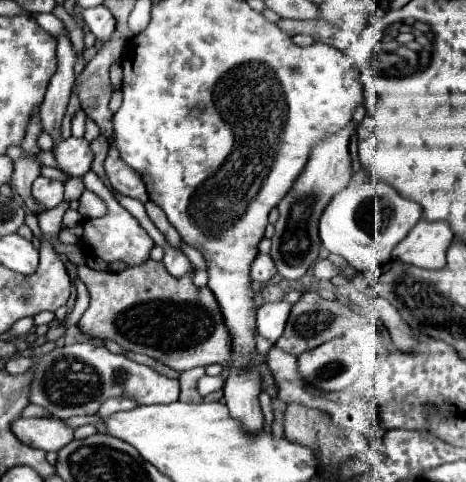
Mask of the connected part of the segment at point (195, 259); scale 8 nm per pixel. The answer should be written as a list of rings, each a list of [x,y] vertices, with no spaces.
[[[181,241],[181,250],[189,258],[195,269],[206,270],[206,263],[203,255],[196,249],[192,248],[184,241]]]

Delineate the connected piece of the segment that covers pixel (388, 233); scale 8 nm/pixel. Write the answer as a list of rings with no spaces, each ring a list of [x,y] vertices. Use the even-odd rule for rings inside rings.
[[[365,179],[359,187],[345,187],[323,211],[319,221],[319,237],[329,253],[341,255],[359,273],[377,271],[391,259],[393,247],[421,219],[421,207],[409,199],[399,197],[393,187]]]

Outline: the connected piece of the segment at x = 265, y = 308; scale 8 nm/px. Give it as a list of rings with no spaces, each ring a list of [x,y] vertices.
[[[285,301],[261,305],[257,311],[257,333],[269,339],[271,343],[275,343],[283,335],[289,311],[291,311],[291,305]]]

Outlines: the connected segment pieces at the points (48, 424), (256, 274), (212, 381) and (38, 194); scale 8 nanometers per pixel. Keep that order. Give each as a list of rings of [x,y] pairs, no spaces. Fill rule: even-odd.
[[[43,417],[43,419],[17,419],[13,421],[13,433],[19,441],[29,447],[43,449],[43,451],[59,451],[67,443],[73,441],[73,427],[57,417]]]
[[[257,255],[257,259],[251,265],[251,279],[257,283],[265,283],[277,275],[275,263],[269,255]]]
[[[205,375],[205,377],[199,379],[197,389],[199,389],[199,395],[209,395],[209,393],[213,393],[217,389],[223,389],[223,385],[225,385],[225,381],[221,377],[209,377],[209,375]]]
[[[39,175],[33,183],[33,197],[47,209],[53,209],[63,201],[63,183]]]

